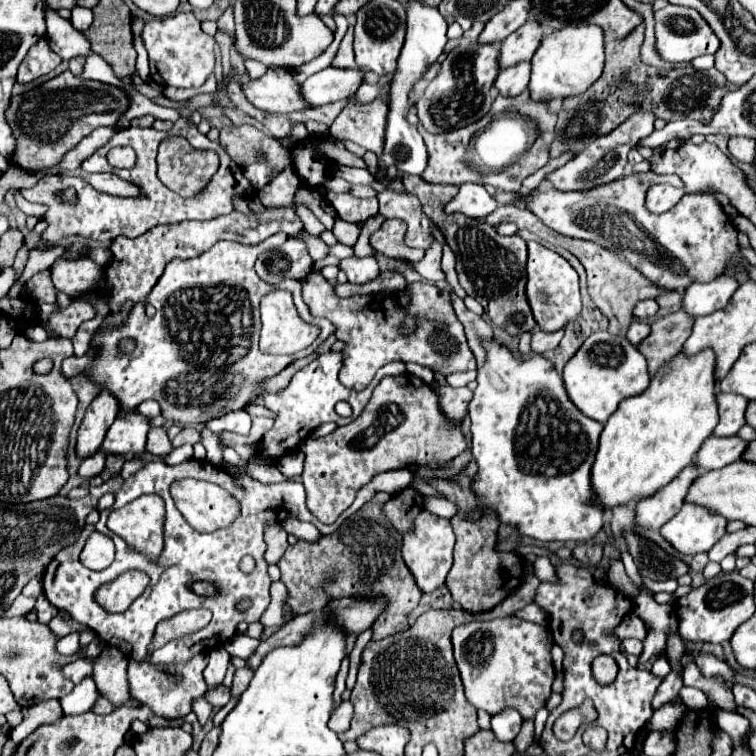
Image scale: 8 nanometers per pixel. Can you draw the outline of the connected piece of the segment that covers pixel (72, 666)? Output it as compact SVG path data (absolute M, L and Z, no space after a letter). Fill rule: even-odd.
M77 659L77 661L73 661L73 663L63 665L63 675L65 675L67 679L71 679L73 683L81 683L81 679L91 673L91 667L93 667L93 665L91 665L89 661Z

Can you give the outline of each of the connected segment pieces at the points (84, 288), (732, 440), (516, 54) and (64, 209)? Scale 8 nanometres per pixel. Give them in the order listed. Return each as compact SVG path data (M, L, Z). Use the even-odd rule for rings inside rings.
M59 257L51 267L53 285L69 297L89 293L95 285L99 285L99 277L103 277L103 267L89 259L67 261L65 257Z
M709 437L701 445L693 467L699 471L721 469L721 467L737 461L741 457L741 453L745 451L745 447L747 447L747 441L743 441L739 437L723 437L723 439Z
M527 21L499 45L499 67L507 69L519 61L529 61L543 37L541 27L535 21Z
M187 119L175 121L171 131L157 131L153 127L129 127L129 129L117 131L105 147L97 149L89 159L85 159L81 163L83 171L115 173L117 177L123 177L125 181L133 181L133 185L137 185L139 191L141 191L139 197L115 197L115 195L99 193L81 178L60 174L47 175L47 177L39 179L37 185L33 185L29 189L23 189L23 197L27 201L41 203L41 205L49 207L47 213L43 215L43 221L47 223L47 229L41 233L43 243L39 245L39 249L51 249L51 247L55 247L55 241L69 239L69 237L83 237L83 239L88 238L94 241L112 241L120 235L135 238L157 225L163 225L163 223L179 223L179 221L185 221L185 219L207 221L207 219L232 212L234 205L231 197L249 197L249 195L255 193L255 190L253 190L249 181L241 176L241 169L239 169L239 176L235 175L233 159L227 155L227 151L219 143L213 143L203 136L205 135L199 133L199 129ZM169 135L179 135L179 137L187 139L195 149L204 148L204 144L209 144L209 149L213 149L219 155L219 159L221 159L219 169L203 193L195 193L195 197L179 197L177 193L171 193L171 189L167 189L159 181L159 177L157 177L157 150L159 143L163 139L167 139ZM117 145L131 145L135 149L137 165L133 169L115 169L107 163L107 157L105 157L107 151L117 147ZM65 187L75 187L77 189L77 195L79 195L77 205L63 205L63 203L55 201L53 193L59 191L59 189L65 189Z

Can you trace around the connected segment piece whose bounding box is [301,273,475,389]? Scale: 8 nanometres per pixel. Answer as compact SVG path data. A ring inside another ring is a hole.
M311 273L301 283L303 301L307 303L311 315L329 319L335 325L335 337L345 343L341 351L343 367L339 371L339 381L347 389L365 389L375 377L377 369L391 361L419 363L431 371L439 371L445 377L455 371L475 369L475 355L469 349L463 325L453 311L451 293L441 293L441 289L431 283L409 285L411 305L407 305L407 309L399 309L399 305L395 305L395 293L379 291L373 295L339 297L335 287L325 281L321 273ZM403 313L415 313L415 317L423 317L423 321L419 321L419 329L415 329L411 337L403 337L403 333L399 333L399 321L403 321Z

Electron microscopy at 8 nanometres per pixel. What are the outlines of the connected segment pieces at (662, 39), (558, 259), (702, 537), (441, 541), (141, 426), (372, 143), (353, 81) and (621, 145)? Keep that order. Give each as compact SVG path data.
M667 5L665 9L655 11L655 49L663 61L679 63L679 61L691 61L693 57L703 53L713 55L719 49L719 39L695 9Z
M529 241L527 257L527 299L533 311L533 317L541 331L559 331L567 323L575 321L581 315L581 293L579 293L579 275L559 253Z
M683 505L683 509L661 527L661 535L683 555L709 551L725 535L727 519L711 515L703 507Z
M419 513L415 519L415 529L413 533L407 533L403 537L403 559L405 565L411 569L411 575L415 577L415 583L419 585L421 593L433 593L445 583L445 577L453 565L453 545L455 545L455 535L451 529L449 519L437 517L433 513Z
M139 413L117 415L113 425L109 427L101 451L107 455L125 455L137 457L145 451L145 439L149 431L149 419Z
M353 99L333 121L329 133L335 139L349 139L367 151L381 155L387 121L387 101L375 99L369 105L357 105Z
M327 67L301 83L303 101L307 101L309 107L321 107L325 103L347 99L357 91L363 75L365 73L357 69Z
M635 113L635 115L631 115L623 125L619 125L611 133L597 137L581 155L577 155L569 163L565 163L565 167L555 169L547 177L547 181L551 181L553 187L559 189L559 191L571 191L571 189L591 189L595 185L621 179L623 177L625 163L627 163L627 153L631 151L631 147L639 139L651 135L653 121L655 121L655 115L653 113Z

